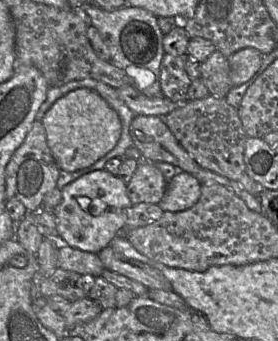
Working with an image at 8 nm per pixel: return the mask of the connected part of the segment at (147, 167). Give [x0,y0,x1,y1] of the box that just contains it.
[127,160,168,204]

